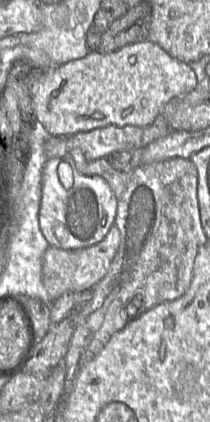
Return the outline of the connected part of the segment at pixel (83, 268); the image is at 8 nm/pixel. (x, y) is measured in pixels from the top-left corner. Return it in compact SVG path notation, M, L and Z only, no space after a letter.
M114 224L99 243L80 249L65 250L49 246L43 255L42 281L51 302L64 293L83 291L93 287L104 278L118 251L121 235Z

